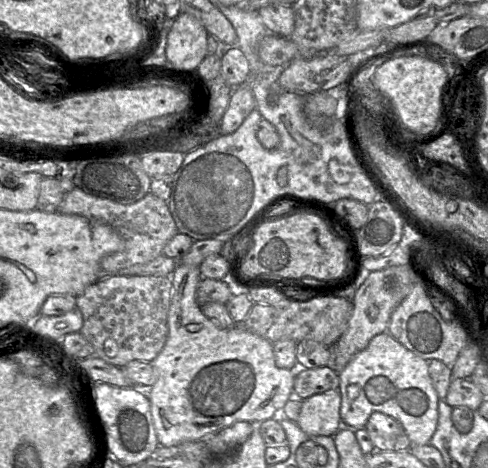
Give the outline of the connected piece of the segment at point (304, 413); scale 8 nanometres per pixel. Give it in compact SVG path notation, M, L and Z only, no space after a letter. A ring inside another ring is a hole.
M339 390L312 395L302 401L296 424L309 437L334 436L343 427L340 406Z

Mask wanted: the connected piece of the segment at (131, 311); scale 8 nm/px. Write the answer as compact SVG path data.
M108 276L89 285L76 299L83 315L80 333L93 346L95 356L118 367L132 360L151 362L168 337L171 276Z

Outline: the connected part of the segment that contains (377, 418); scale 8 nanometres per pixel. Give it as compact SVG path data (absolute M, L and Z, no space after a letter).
M373 412L365 426L378 451L409 450L411 442L404 428L394 418L381 412Z

